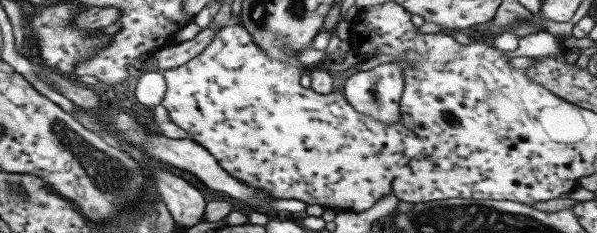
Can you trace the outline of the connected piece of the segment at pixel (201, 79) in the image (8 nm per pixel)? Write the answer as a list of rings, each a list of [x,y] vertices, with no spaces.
[[[232,23],[220,28],[218,34],[214,36],[214,40],[210,42],[206,49],[200,52],[200,55],[194,56],[194,59],[183,63],[180,67],[166,69],[161,72],[161,76],[166,80],[167,85],[166,94],[164,94],[161,104],[169,111],[168,117],[172,123],[178,125],[180,129],[184,129],[188,133],[188,138],[207,149],[216,158],[220,167],[224,168],[228,174],[248,184],[249,187],[268,192],[276,199],[295,199],[307,205],[318,204],[325,209],[341,209],[342,211],[360,213],[373,207],[382,197],[392,192],[391,185],[394,178],[399,175],[401,169],[412,158],[412,155],[408,153],[409,144],[417,141],[416,135],[410,129],[404,127],[402,119],[398,123],[386,127],[382,121],[375,121],[368,115],[357,113],[356,109],[348,103],[346,95],[340,93],[337,89],[332,89],[332,93],[328,93],[328,95],[320,95],[311,87],[302,87],[300,77],[305,71],[305,68],[299,64],[280,62],[276,58],[270,58],[264,48],[260,48],[258,44],[254,43],[250,32],[246,31],[244,26]]]

